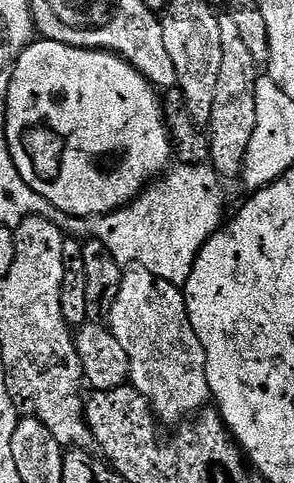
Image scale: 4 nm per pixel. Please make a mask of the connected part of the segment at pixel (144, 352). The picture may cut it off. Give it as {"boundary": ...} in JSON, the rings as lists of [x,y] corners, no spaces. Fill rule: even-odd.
{"boundary":[[[129,267],[122,278],[122,290],[118,290],[118,298],[114,298],[110,327],[114,338],[118,338],[118,343],[125,348],[126,358],[130,358],[131,387],[137,388],[147,398],[161,425],[180,423],[183,425],[209,403],[206,350],[202,342],[198,342],[198,334],[194,334],[194,326],[190,326],[184,294],[177,285],[158,278],[145,268]]]}

